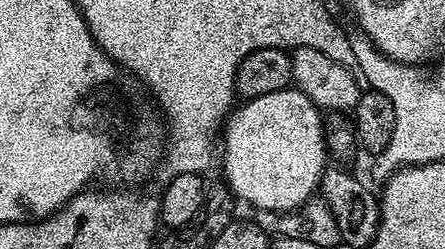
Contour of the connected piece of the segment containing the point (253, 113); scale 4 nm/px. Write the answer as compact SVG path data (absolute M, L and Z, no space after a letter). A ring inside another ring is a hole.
M293 86L247 99L241 105L224 123L222 171L226 186L241 202L243 199L262 211L285 213L311 202L328 166L326 128L319 106Z

